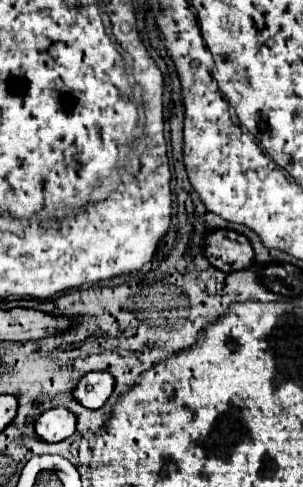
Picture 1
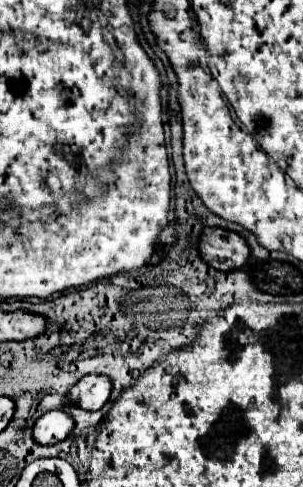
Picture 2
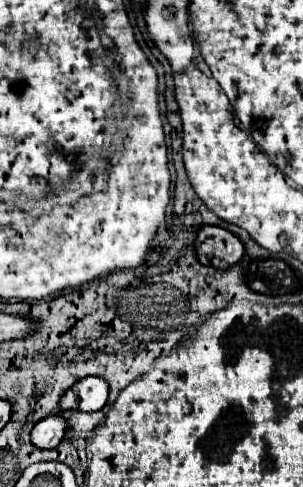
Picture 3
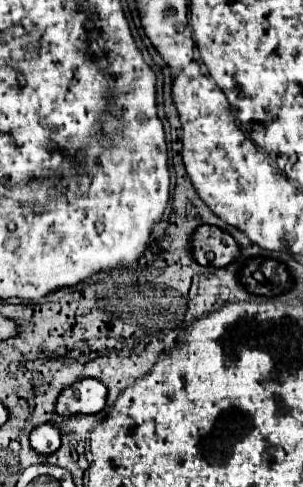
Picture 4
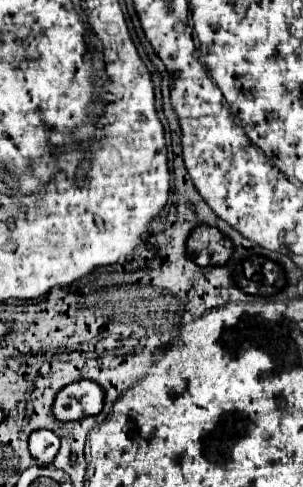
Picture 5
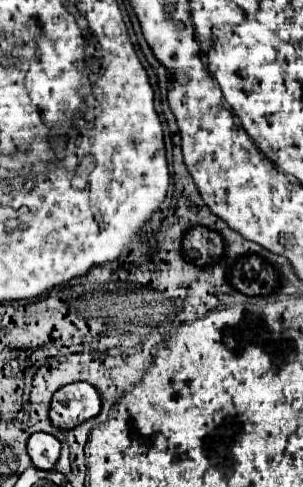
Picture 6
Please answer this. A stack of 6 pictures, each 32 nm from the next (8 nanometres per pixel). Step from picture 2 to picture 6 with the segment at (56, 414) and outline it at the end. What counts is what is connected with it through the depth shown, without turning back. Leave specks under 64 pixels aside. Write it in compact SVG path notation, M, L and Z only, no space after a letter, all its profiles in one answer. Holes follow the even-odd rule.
M36 432L36 436L30 436L28 440L28 454L32 458L32 466L52 470L60 456L60 442L46 432Z

